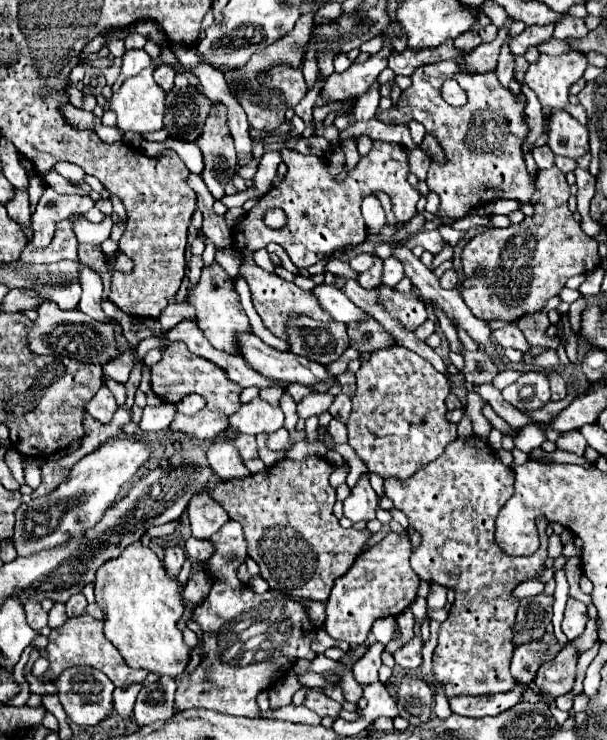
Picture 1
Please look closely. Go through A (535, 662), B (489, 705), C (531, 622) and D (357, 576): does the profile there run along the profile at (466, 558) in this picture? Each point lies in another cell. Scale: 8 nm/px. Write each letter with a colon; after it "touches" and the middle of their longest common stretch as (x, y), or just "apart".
A: touches (510, 665)
B: touches (481, 694)
C: touches (514, 624)
D: touches (411, 565)

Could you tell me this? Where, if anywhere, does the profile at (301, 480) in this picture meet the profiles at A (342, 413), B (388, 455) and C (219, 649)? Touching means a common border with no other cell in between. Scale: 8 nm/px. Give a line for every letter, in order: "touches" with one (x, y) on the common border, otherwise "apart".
A: apart
B: apart
C: touches (242, 532)

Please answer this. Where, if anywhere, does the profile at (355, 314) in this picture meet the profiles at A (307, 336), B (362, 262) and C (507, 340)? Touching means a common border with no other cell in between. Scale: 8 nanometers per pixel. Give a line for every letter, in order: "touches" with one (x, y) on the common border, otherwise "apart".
A: touches (340, 321)
B: apart
C: apart

